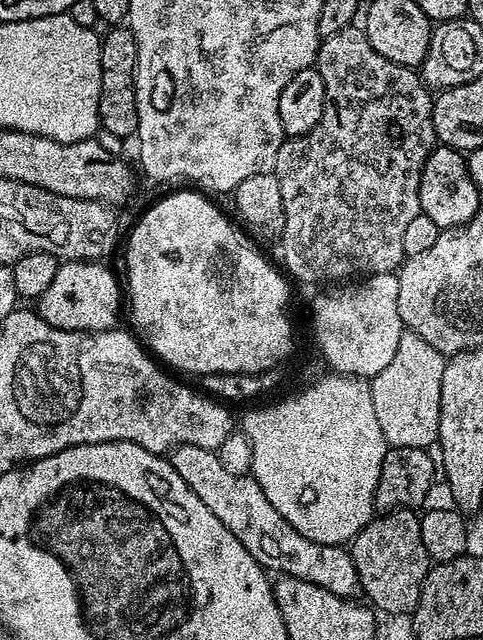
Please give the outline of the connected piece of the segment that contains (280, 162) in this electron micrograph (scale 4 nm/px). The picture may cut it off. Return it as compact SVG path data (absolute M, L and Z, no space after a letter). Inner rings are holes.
M352 24L320 41L317 69L321 80L325 80L325 112L321 116L317 128L313 128L313 132L302 134L296 138L287 138L277 152L273 173L277 184L281 184L281 200L285 200L285 228L281 239L284 266L282 269L292 279L295 277L299 282L339 284L344 280L358 279L360 276L390 274L398 271L405 261L403 253L405 231L409 223L413 221L413 216L421 213L419 209L419 185L421 184L423 165L437 145L433 120L431 119L432 91L423 85L422 77L412 67L393 64L393 60L385 60L385 56L381 56L381 52L377 52L377 48L373 48L373 44L369 44L366 29L359 27L358 30L357 27L358 25Z

